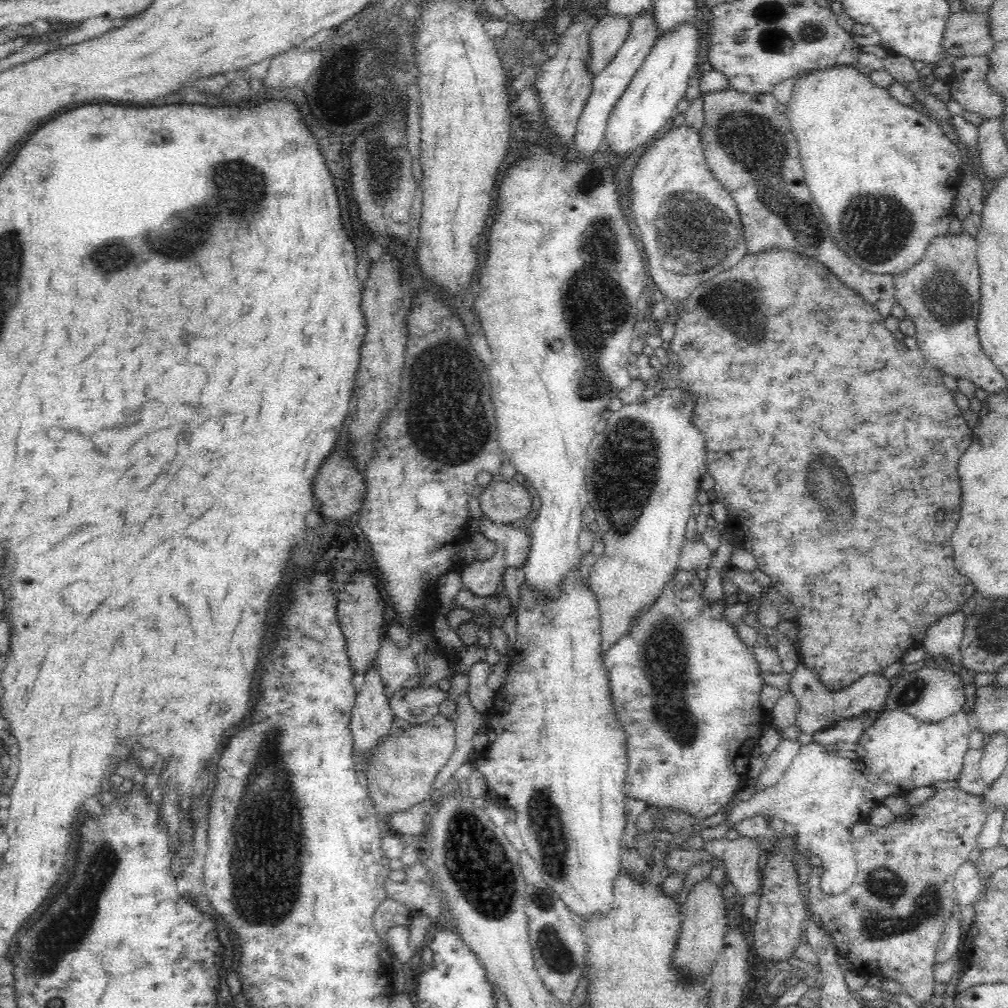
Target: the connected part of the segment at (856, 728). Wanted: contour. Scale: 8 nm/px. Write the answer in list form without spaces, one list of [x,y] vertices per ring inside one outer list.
[[[876,711],[862,713],[856,718],[835,722],[824,730],[814,732],[813,742],[820,743],[827,748],[838,748],[850,745],[861,738],[861,735],[878,719]]]

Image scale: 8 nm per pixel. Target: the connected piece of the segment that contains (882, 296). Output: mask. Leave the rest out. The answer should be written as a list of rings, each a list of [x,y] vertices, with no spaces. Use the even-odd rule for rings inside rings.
[[[730,87],[702,93],[701,99],[704,124],[699,130],[700,145],[714,180],[736,201],[744,229],[746,254],[755,255],[770,249],[784,249],[803,257],[810,257],[830,269],[844,285],[854,289],[854,292],[878,310],[882,318],[891,316],[892,306],[897,302],[894,277],[890,274],[872,274],[864,270],[838,248],[806,186],[799,147],[787,115],[787,105],[778,102],[772,93],[750,94],[738,92]]]

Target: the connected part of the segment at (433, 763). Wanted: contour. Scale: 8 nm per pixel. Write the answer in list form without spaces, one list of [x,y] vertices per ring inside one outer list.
[[[442,713],[433,716],[424,724],[411,725],[408,730],[395,729],[390,733],[369,756],[369,761],[365,766],[365,776],[362,776],[362,781],[368,783],[367,792],[369,792],[369,796],[373,800],[379,821],[389,822],[391,815],[408,810],[415,804],[426,800],[432,793],[435,776],[452,756],[454,749],[455,723],[454,720]]]

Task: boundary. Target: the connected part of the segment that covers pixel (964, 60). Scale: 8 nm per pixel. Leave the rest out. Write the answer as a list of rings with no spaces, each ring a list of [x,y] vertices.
[[[987,55],[958,57],[951,62],[950,74],[945,77],[951,98],[956,100],[964,111],[976,113],[984,119],[1000,117],[1005,106],[998,91],[994,91],[986,81],[988,70],[990,70],[990,63]]]

